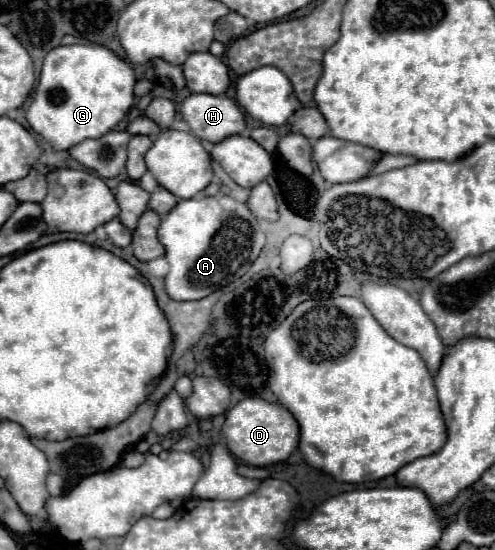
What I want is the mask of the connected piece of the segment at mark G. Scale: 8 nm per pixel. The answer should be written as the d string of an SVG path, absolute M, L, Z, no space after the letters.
M57 46L43 60L39 86L27 110L29 126L55 150L69 150L81 140L101 138L131 110L133 86L131 66L105 46Z

